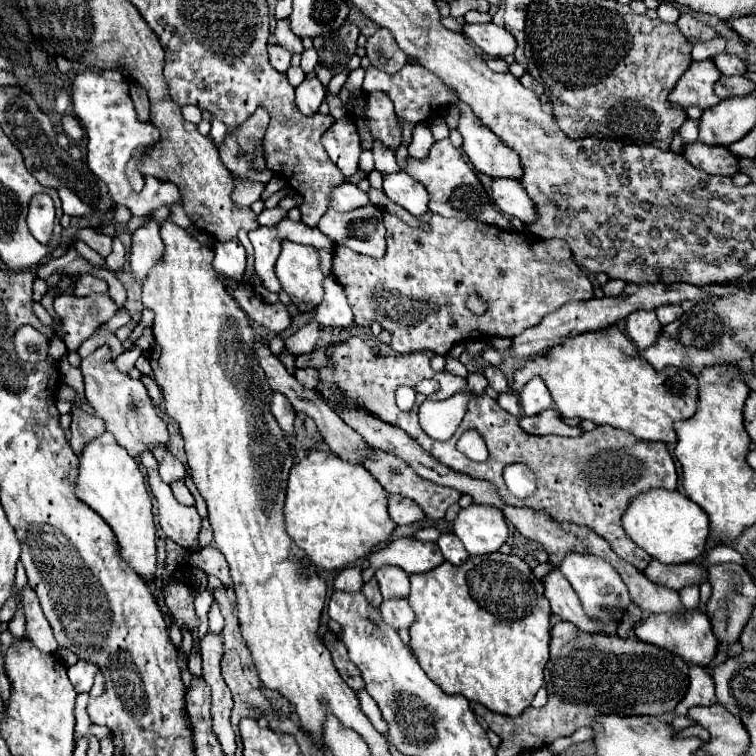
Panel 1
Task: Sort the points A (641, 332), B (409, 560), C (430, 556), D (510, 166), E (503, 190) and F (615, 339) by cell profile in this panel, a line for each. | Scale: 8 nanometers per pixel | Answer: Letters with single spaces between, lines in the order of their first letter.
A
B C
D
E
F

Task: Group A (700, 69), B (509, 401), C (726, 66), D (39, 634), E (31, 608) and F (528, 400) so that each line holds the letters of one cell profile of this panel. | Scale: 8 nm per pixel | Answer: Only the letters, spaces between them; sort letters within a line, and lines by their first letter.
A
B
C
D E
F

